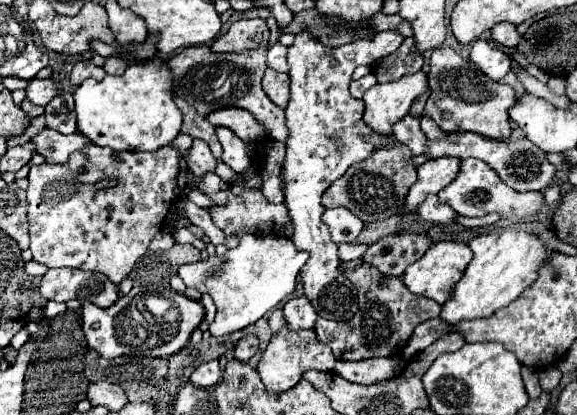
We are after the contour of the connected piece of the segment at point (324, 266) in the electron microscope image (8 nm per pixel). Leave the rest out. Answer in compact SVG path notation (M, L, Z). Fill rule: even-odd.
M301 30L295 34L293 44L289 46L287 62L289 62L289 78L291 78L291 98L285 108L285 120L287 120L287 130L289 136L285 140L287 146L287 156L283 162L283 194L285 194L285 206L289 210L291 222L293 222L293 244L299 250L309 252L309 260L301 270L301 282L305 296L311 300L313 308L317 310L319 316L329 318L329 320L349 320L357 312L357 292L355 286L341 274L337 272L339 256L337 256L337 244L329 238L329 230L325 222L321 220L323 214L323 204L321 204L321 194L337 180L341 178L349 166L367 160L377 148L393 148L395 142L391 136L377 134L373 132L365 122L363 122L363 102L355 100L349 94L349 82L351 74L359 64L373 64L377 58L383 58L391 52L395 52L403 42L403 36L389 30L389 32L379 32L373 38L361 38L337 48L325 46L319 42L309 30Z

